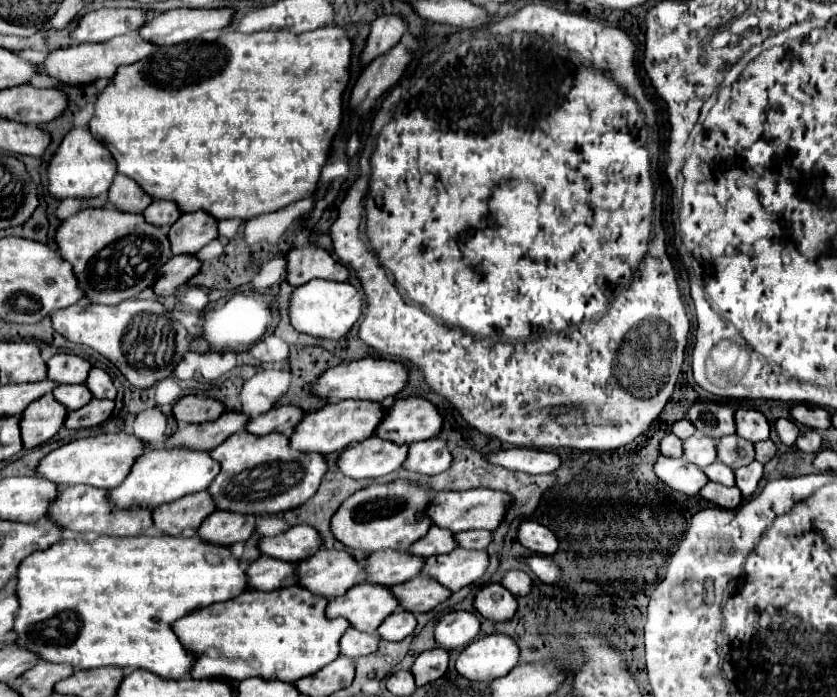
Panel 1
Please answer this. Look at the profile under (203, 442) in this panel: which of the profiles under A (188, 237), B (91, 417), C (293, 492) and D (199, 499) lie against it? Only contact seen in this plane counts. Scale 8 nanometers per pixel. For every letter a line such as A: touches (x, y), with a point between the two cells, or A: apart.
A: apart
B: apart
C: touches (227, 438)
D: apart

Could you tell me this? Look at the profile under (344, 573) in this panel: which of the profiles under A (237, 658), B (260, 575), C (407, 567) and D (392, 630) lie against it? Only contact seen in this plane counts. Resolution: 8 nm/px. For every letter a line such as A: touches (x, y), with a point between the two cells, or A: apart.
A: touches (312, 592)
B: touches (296, 574)
C: touches (365, 571)
D: apart

